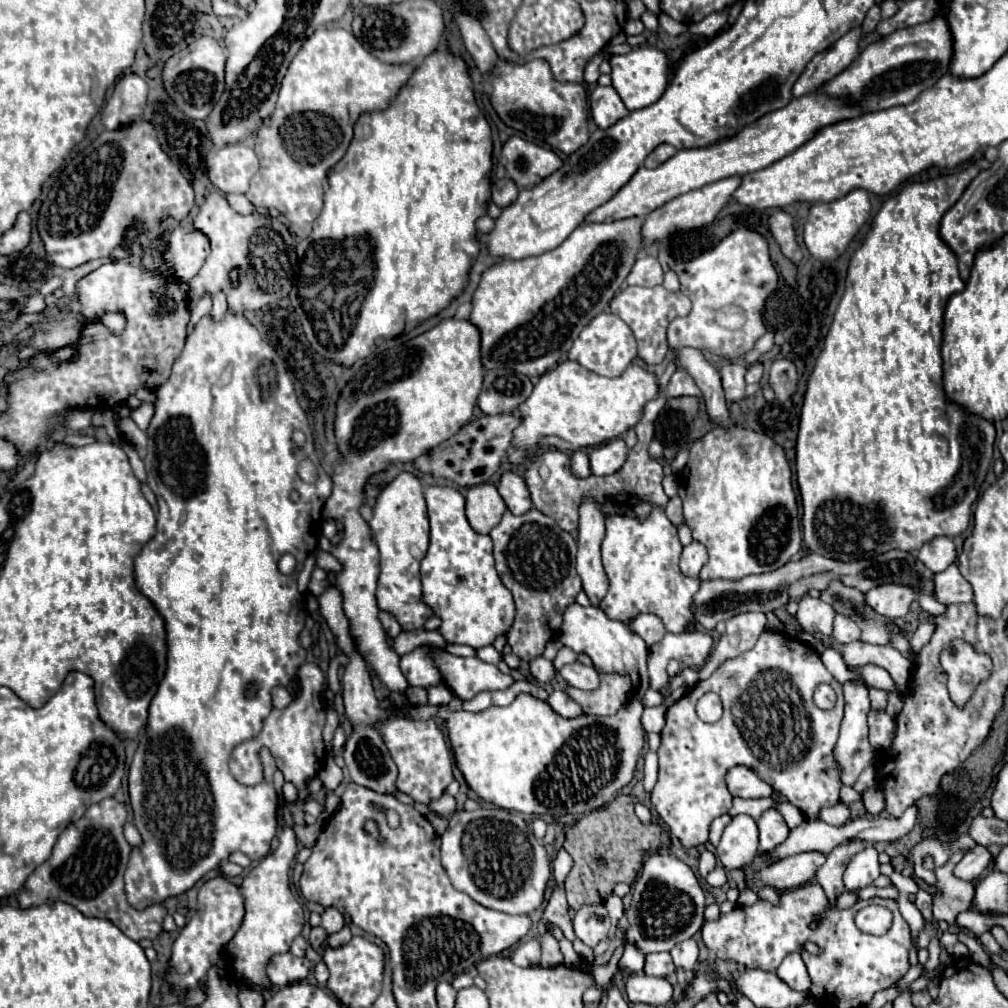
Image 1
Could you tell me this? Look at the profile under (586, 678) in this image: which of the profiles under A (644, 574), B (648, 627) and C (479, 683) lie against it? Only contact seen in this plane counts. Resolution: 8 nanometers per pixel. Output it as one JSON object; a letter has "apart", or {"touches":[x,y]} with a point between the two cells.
{"A":"apart","B":"apart","C":"apart"}

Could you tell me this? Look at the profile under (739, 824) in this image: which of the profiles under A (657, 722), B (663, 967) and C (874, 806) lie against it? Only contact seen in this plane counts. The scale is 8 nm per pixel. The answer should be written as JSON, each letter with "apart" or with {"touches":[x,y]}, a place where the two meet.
{"A":"apart","B":"apart","C":"apart"}

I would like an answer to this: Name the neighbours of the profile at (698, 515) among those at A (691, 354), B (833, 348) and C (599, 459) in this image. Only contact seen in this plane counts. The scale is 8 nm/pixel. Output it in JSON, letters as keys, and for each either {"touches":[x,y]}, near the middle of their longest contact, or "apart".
{"A":{"touches":[722,425]},"B":{"touches":[801,531]},"C":"apart"}

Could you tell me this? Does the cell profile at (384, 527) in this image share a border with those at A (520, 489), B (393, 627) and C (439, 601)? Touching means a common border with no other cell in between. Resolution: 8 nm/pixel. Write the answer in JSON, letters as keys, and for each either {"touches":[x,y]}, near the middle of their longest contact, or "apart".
{"A":"apart","B":{"touches":[394,616]},"C":{"touches":[425,554]}}

